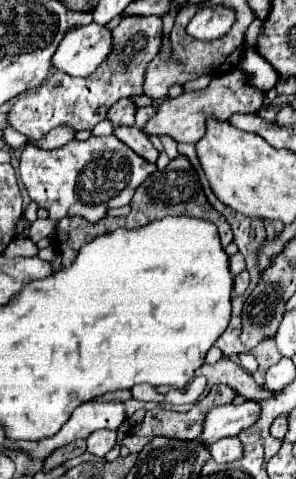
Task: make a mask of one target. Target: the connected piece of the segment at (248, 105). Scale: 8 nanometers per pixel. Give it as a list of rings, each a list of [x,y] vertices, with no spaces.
[[[240,69],[228,71],[224,75],[212,77],[210,85],[202,91],[182,93],[176,99],[166,99],[158,107],[156,115],[146,123],[144,133],[148,135],[170,135],[176,141],[184,143],[198,143],[206,131],[206,119],[216,117],[220,121],[226,121],[232,113],[256,113],[264,103],[264,91],[258,87],[252,87],[248,83],[248,75]]]

